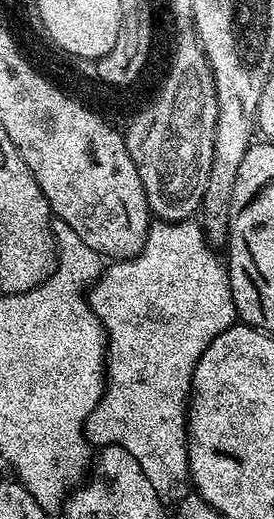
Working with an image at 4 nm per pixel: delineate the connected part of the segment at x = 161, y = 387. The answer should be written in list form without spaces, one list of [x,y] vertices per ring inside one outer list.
[[[195,219],[187,220],[161,220],[153,223],[146,234],[146,242],[142,250],[134,258],[129,260],[117,260],[109,263],[96,283],[92,285],[87,293],[88,305],[94,310],[94,314],[100,319],[100,325],[106,333],[106,387],[104,397],[98,402],[98,406],[90,414],[90,418],[84,423],[84,434],[92,446],[122,446],[122,450],[130,450],[138,466],[142,466],[142,474],[150,478],[150,486],[165,502],[178,502],[190,488],[190,477],[188,475],[188,418],[186,409],[190,403],[192,391],[192,375],[210,342],[218,338],[233,324],[237,323],[236,303],[232,297],[232,287],[228,281],[228,269],[225,261],[216,257],[217,249],[208,243],[204,237],[204,229]]]

